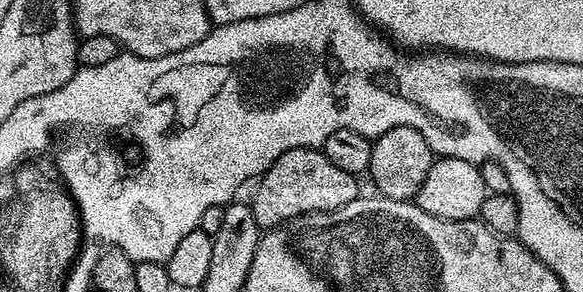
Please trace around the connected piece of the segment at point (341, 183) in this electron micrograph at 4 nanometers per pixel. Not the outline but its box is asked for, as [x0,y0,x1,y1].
[249,148,360,230]

